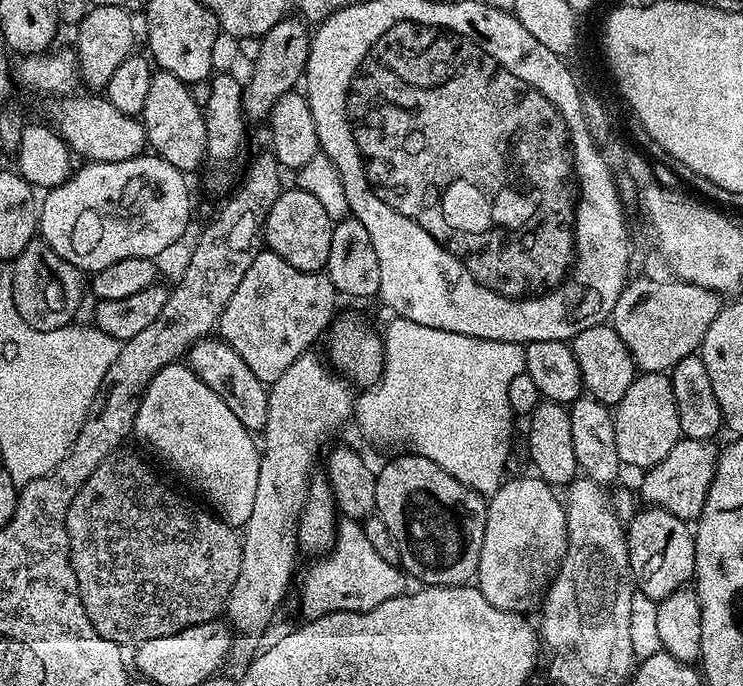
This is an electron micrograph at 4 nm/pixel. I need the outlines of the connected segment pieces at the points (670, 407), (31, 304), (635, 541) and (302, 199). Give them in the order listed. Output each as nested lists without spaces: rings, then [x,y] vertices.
[[[640,372],[622,402],[614,405],[614,446],[618,446],[621,465],[639,470],[653,468],[682,439],[678,406],[674,402],[672,377],[666,372]]]
[[[37,238],[27,244],[26,249],[22,250],[22,254],[16,256],[11,269],[11,293],[14,296],[14,306],[28,326],[33,327],[34,330],[43,330],[49,333],[50,330],[69,327],[73,323],[72,318],[80,306],[82,294],[86,292],[86,276],[80,268],[66,263],[44,240]]]
[[[644,506],[627,521],[628,567],[639,592],[654,601],[670,598],[696,574],[696,537],[689,521],[680,520],[659,506]]]
[[[297,186],[285,187],[274,206],[270,206],[270,214],[266,214],[263,243],[267,251],[290,262],[294,270],[324,272],[330,258],[333,223],[325,207],[312,194]]]

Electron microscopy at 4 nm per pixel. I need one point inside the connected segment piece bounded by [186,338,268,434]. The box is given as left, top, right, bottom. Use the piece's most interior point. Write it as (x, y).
(220, 366)

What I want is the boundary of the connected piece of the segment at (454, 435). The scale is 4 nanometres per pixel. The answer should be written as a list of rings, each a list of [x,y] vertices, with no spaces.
[[[396,316],[392,318],[392,321],[384,328],[384,344],[382,340],[382,364],[384,360],[384,373],[379,373],[378,383],[364,391],[361,391],[354,400],[354,421],[360,427],[360,432],[369,440],[372,444],[392,444],[395,440],[405,440],[409,444],[411,451],[417,456],[425,456],[430,458],[430,462],[438,462],[438,466],[442,466],[442,470],[446,470],[446,474],[454,474],[454,478],[458,478],[458,482],[462,482],[466,486],[470,486],[475,492],[481,492],[485,498],[490,498],[500,488],[500,485],[504,483],[506,479],[506,473],[504,473],[504,467],[508,464],[508,455],[512,452],[512,420],[514,421],[514,414],[510,410],[510,382],[514,378],[518,378],[518,374],[524,371],[524,348],[519,344],[511,344],[510,342],[494,342],[493,340],[487,340],[486,338],[470,338],[466,334],[454,334],[453,332],[447,332],[441,328],[431,328],[430,326],[422,326],[418,322],[410,322],[406,316]]]

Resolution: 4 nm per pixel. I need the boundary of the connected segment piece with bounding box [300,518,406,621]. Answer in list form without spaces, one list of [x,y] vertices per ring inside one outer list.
[[[341,519],[331,548],[323,558],[313,560],[316,561],[300,584],[300,612],[305,621],[317,620],[331,612],[369,612],[374,606],[382,606],[382,602],[390,602],[390,598],[405,595],[405,573],[370,546],[359,519]]]

